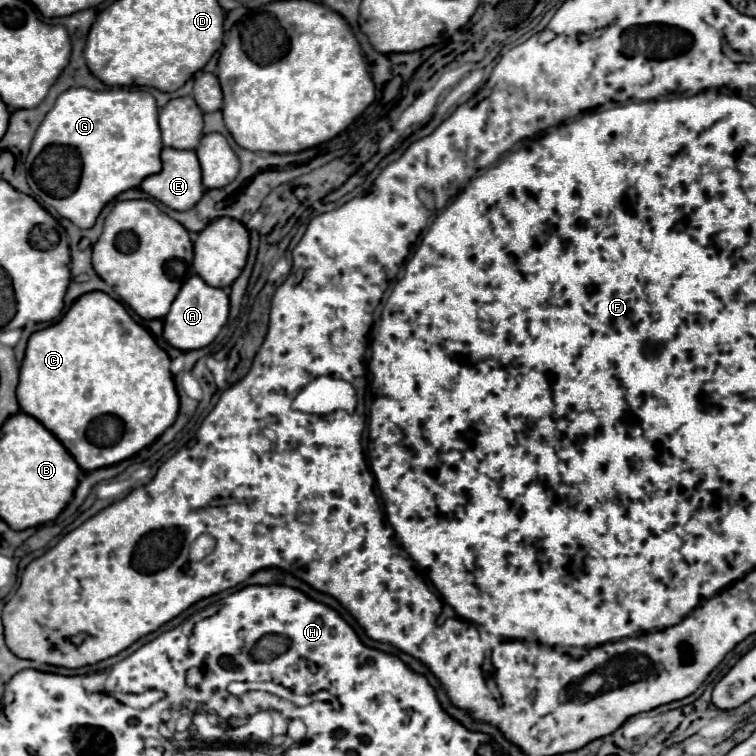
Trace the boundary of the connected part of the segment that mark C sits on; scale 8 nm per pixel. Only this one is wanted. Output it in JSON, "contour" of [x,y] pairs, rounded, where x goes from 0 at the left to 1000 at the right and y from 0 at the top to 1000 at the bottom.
{"contour":[[[135,385],[108,390],[71,430],[42,440],[26,487],[26,542],[50,554],[93,597],[111,623],[153,615],[198,590],[233,554],[235,520],[225,493],[225,472],[185,433],[161,401]]]}

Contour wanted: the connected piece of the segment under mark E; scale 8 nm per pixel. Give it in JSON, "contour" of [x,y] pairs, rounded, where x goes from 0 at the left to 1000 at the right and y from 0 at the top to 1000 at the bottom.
{"contour":[[[217,197],[214,200],[214,226],[206,231],[198,231],[188,239],[188,250],[209,263],[212,269],[217,269],[225,276],[233,279],[249,279],[254,276],[270,258],[270,245],[265,237],[265,216],[259,210],[257,200],[235,200],[235,197]]]}

